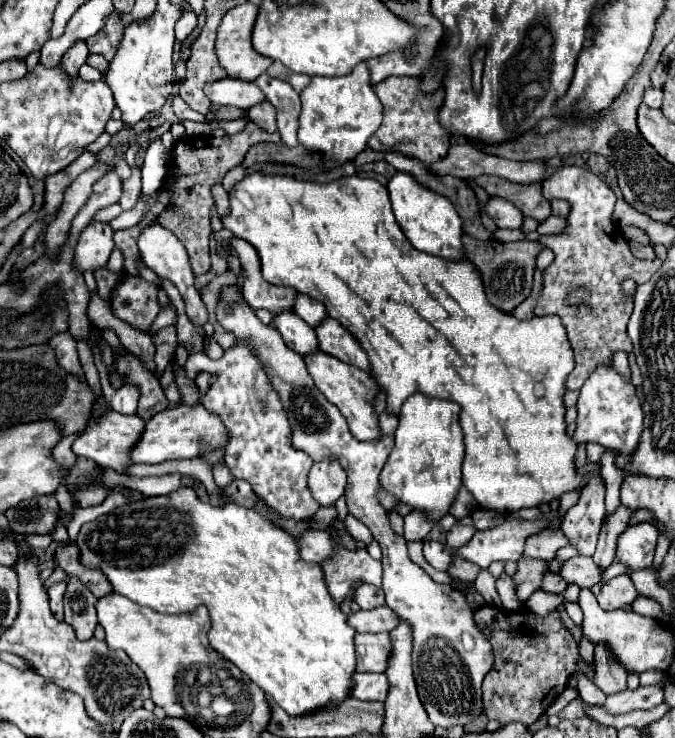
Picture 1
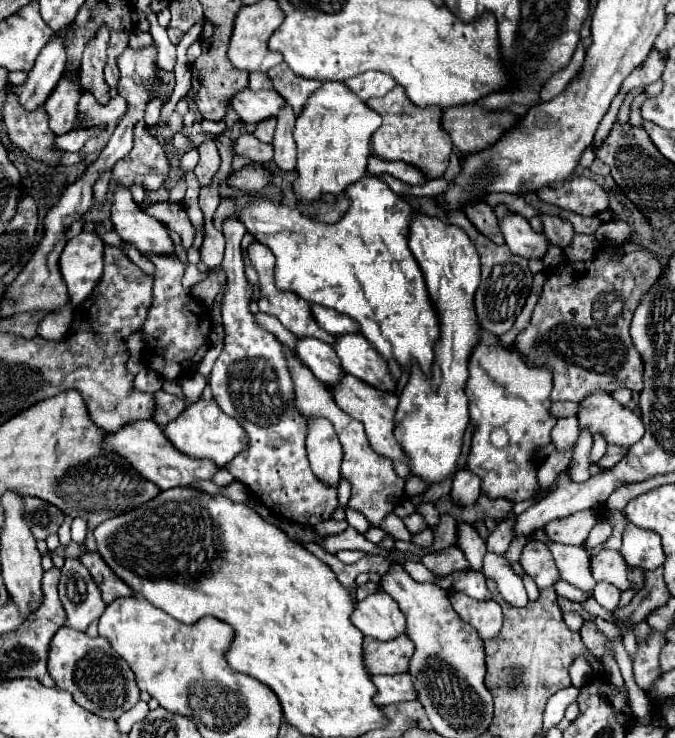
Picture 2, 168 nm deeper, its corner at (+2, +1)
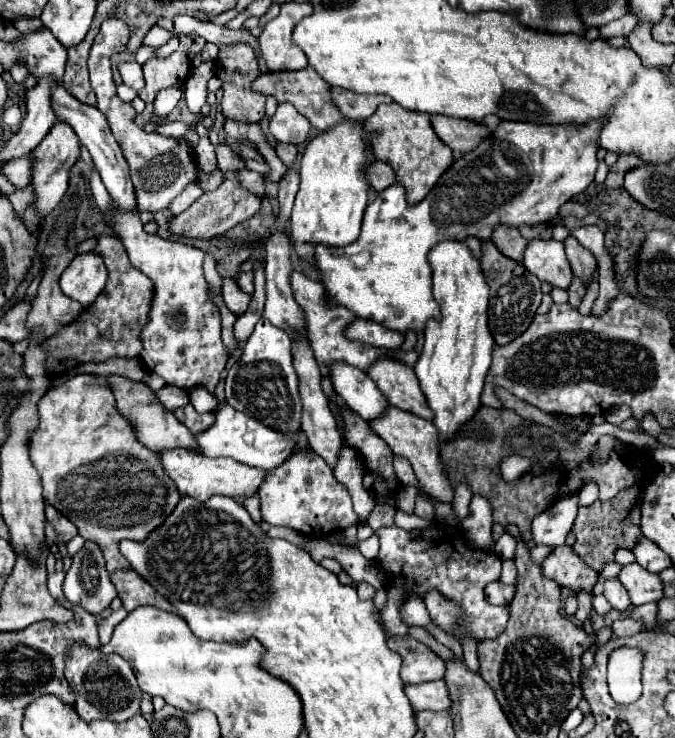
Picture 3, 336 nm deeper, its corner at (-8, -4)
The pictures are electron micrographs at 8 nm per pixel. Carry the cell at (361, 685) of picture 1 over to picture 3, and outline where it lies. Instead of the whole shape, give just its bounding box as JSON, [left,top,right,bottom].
[405,681,451,711]

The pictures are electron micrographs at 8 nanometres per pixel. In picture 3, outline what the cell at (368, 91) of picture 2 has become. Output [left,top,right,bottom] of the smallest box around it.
[333,87,391,119]

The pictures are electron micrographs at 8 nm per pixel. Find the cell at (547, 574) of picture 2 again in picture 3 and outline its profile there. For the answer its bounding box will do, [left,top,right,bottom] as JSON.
[541,545,599,593]

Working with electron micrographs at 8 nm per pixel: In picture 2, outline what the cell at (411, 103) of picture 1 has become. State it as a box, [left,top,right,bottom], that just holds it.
[367,86,453,178]

